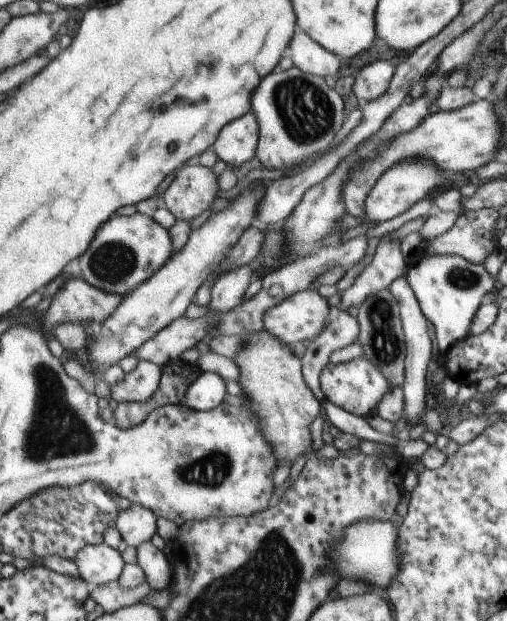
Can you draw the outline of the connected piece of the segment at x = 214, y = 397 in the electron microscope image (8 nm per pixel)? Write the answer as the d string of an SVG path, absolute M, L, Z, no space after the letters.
M203 372L187 389L184 403L190 409L210 411L225 401L226 382L217 374Z

